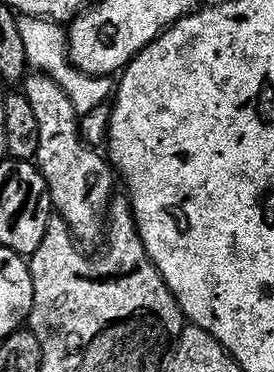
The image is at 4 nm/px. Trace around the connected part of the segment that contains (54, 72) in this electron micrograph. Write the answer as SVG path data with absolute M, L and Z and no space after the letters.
M22 16L18 19L18 30L24 41L28 67L55 81L65 91L78 115L91 113L97 106L106 103L112 97L115 89L112 79L87 76L71 65L67 54L66 31L60 25L50 20Z

